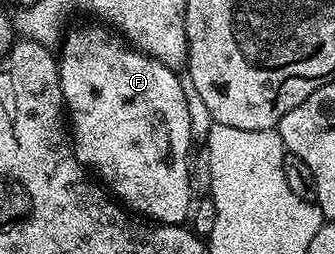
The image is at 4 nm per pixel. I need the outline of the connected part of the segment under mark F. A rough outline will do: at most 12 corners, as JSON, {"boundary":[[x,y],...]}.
{"boundary":[[71,25],[74,155],[135,215],[183,225],[191,99],[121,33]]}

